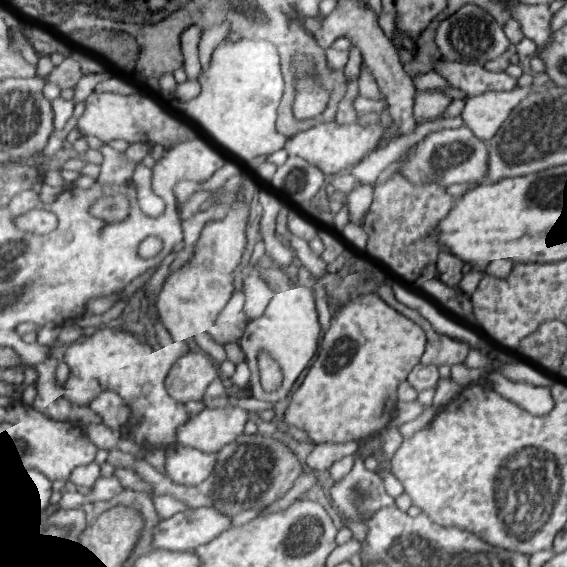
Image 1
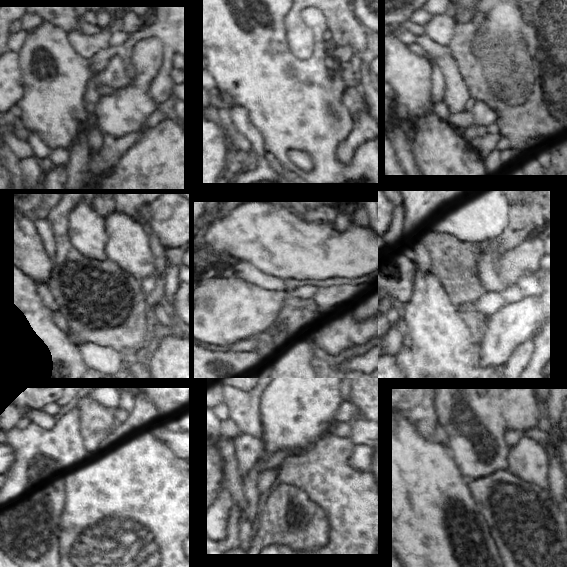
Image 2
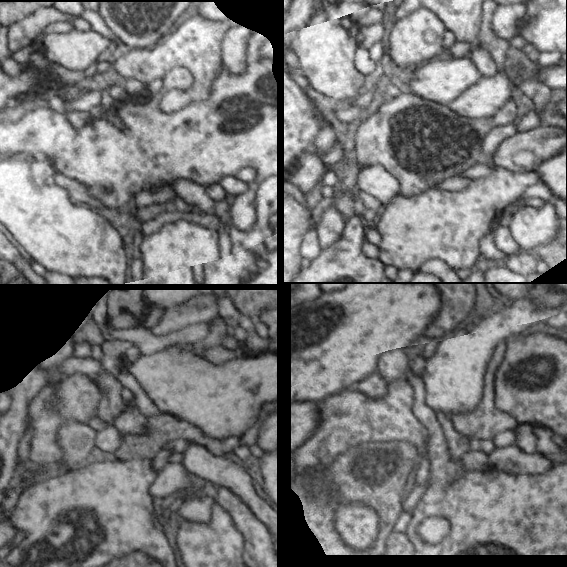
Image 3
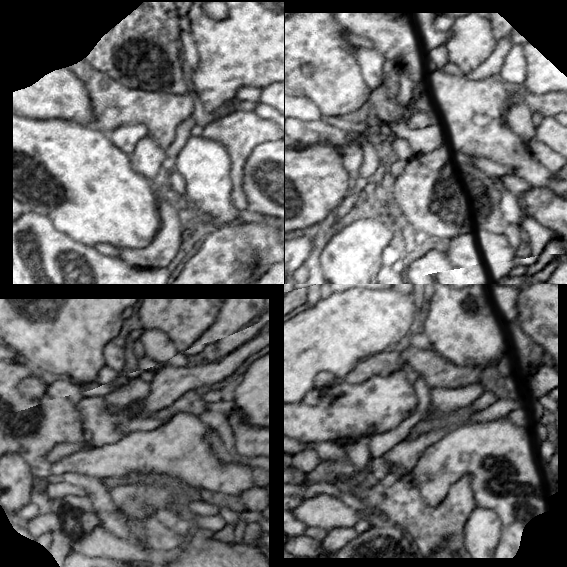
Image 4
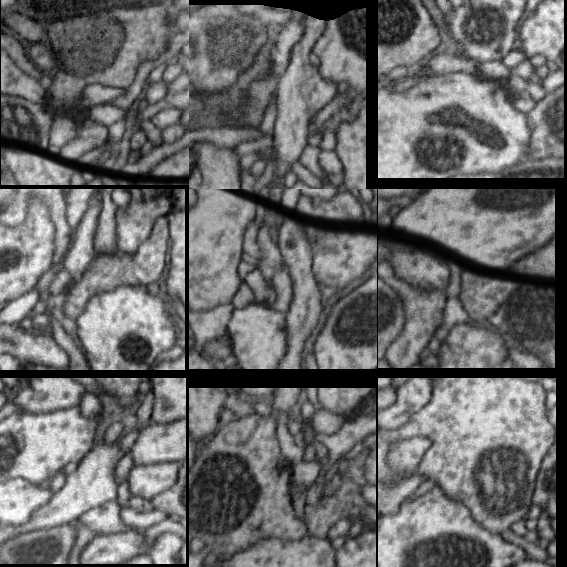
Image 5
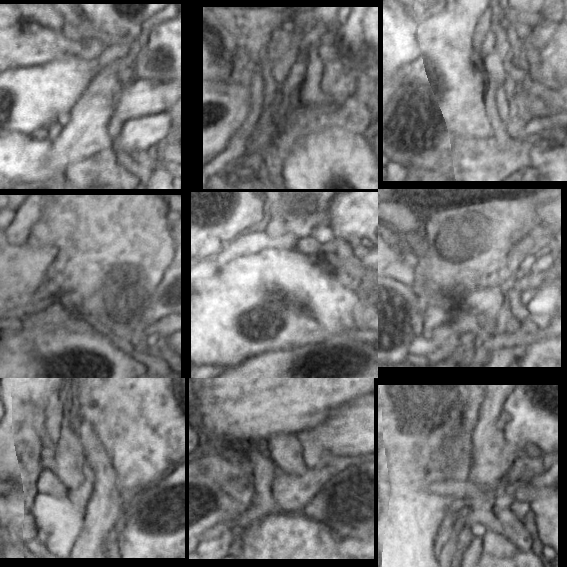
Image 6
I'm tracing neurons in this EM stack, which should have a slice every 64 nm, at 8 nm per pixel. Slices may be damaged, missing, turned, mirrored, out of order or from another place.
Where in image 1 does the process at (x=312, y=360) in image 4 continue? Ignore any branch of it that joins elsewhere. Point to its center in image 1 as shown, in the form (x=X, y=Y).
(x=190, y=301)

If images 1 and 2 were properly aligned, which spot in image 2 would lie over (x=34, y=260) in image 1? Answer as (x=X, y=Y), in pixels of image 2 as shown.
(x=265, y=48)

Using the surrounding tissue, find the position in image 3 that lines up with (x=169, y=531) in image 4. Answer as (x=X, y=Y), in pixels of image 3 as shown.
(x=219, y=314)

